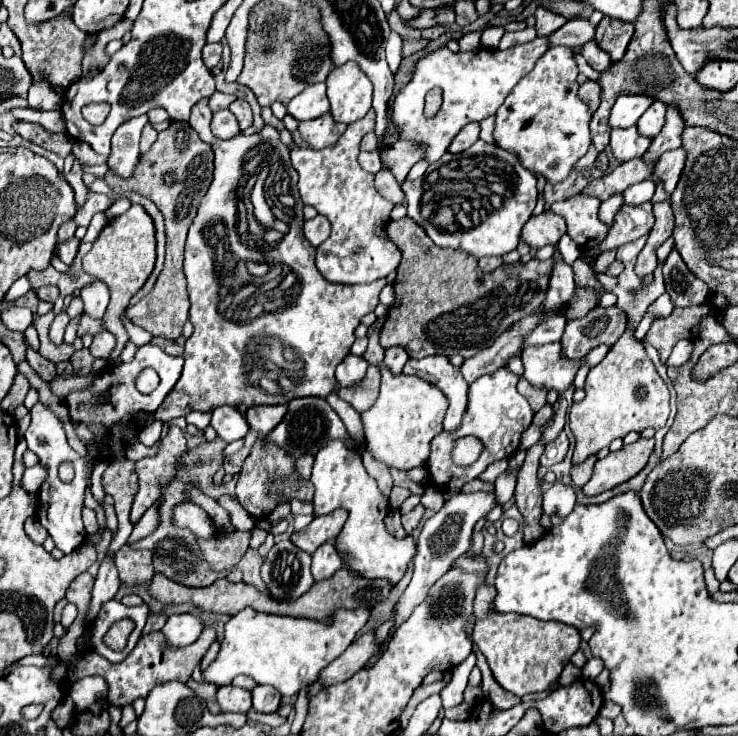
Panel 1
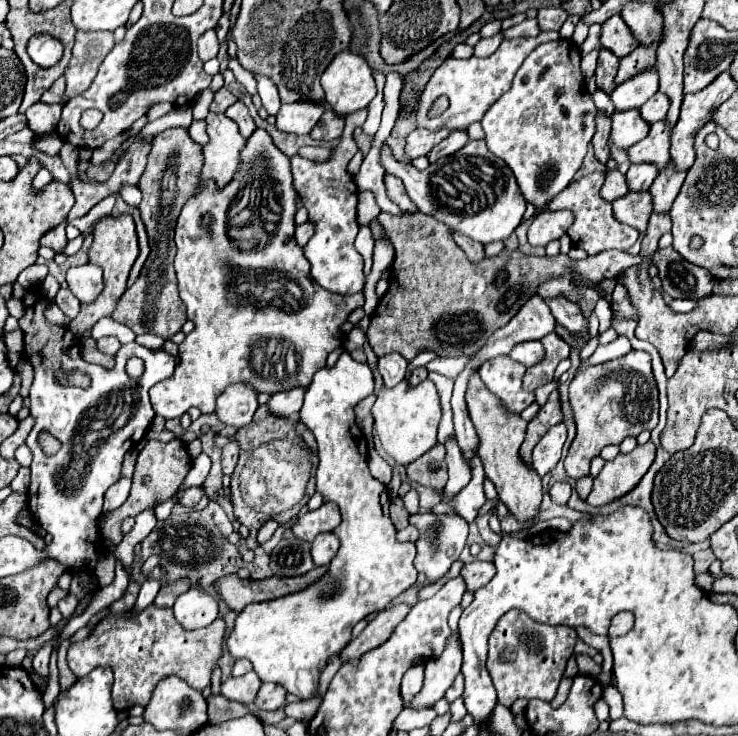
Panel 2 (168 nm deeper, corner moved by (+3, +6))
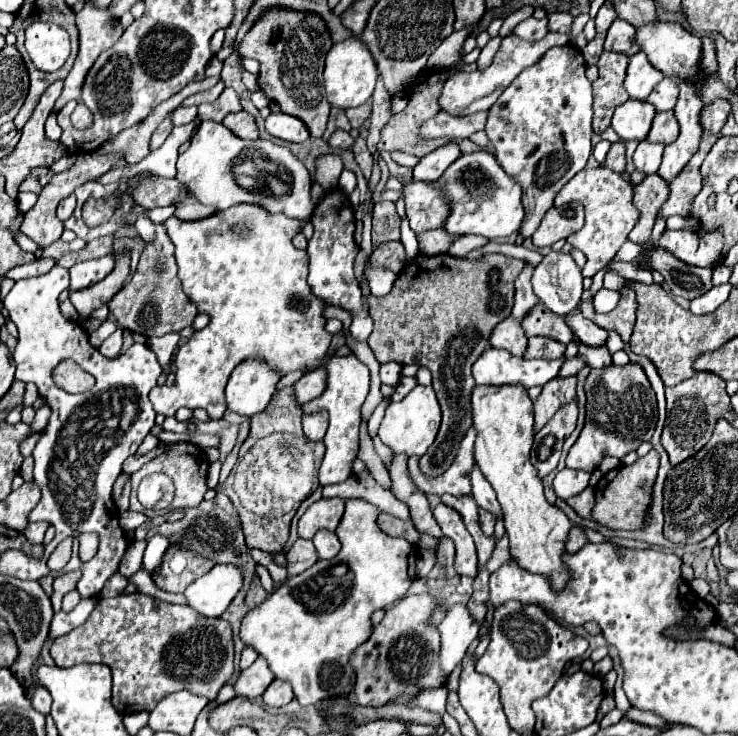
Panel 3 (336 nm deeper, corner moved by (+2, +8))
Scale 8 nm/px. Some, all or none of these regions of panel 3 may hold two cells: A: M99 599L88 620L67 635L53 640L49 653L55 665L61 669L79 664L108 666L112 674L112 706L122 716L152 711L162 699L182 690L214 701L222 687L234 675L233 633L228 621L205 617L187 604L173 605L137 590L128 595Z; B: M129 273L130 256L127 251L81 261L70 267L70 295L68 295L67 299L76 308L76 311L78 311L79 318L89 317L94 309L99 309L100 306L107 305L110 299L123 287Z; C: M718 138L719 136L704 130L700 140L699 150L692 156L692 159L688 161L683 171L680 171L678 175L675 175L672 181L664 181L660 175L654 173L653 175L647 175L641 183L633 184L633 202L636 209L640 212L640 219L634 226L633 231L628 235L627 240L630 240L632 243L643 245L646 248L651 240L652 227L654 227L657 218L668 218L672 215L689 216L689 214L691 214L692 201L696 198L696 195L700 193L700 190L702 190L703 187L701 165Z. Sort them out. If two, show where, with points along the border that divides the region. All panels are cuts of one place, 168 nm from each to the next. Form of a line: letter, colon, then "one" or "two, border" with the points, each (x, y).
A: one
B: two, border (114, 254), (113, 269), (106, 276), (90, 286), (70, 290)
C: two, border (669, 182), (669, 194), (659, 209), (657, 217)

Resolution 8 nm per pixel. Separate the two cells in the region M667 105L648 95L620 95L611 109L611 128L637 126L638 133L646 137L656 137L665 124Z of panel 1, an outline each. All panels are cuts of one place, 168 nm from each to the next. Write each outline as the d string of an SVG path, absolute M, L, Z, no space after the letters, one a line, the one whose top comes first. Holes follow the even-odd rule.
M620 95L611 109L610 127L625 129L637 126L638 119L647 111L648 107L652 106L654 101L648 95Z
M655 100L652 106L648 107L642 117L638 119L638 133L646 137L656 137L665 124L665 115L667 113L667 105L662 101Z

